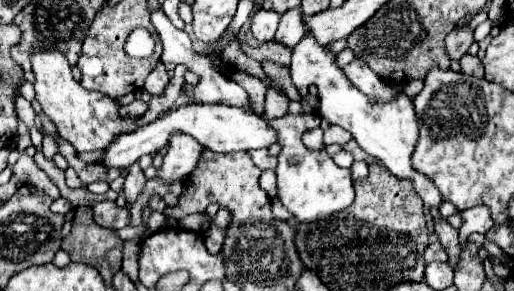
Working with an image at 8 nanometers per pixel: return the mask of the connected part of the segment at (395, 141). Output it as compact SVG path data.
M310 33L304 35L304 39L298 43L292 55L292 81L304 97L308 93L310 85L316 85L318 89L318 99L320 107L318 113L322 119L326 119L332 125L338 125L346 131L352 133L356 143L374 159L378 159L392 175L398 179L410 179L416 193L424 199L426 207L438 207L442 203L440 191L428 179L426 175L420 175L412 167L412 151L418 141L418 119L414 115L414 105L412 99L404 93L398 93L390 101L380 101L380 99L368 99L360 89L356 89L348 77L344 75L342 67L336 63L336 53L330 51L328 45L318 45L314 43L314 37Z

